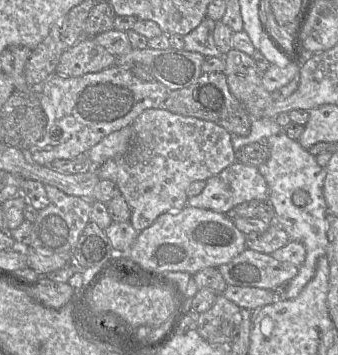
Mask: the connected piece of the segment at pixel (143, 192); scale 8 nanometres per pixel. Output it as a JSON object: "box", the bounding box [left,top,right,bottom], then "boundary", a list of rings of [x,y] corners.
{"box":[93,108,236,232],"boundary":[[[156,108],[144,110],[131,126],[133,135],[127,152],[93,169],[100,179],[110,180],[118,186],[130,207],[130,222],[138,232],[152,225],[160,215],[183,209],[188,201],[186,190],[192,182],[206,181],[236,161],[231,134],[214,122]]]}

